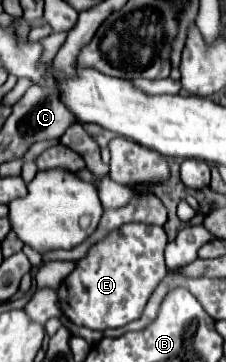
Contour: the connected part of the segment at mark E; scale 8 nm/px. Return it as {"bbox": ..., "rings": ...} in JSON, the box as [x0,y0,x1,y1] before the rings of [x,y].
{"bbox":[58,222,166,332],"rings":[[[130,222],[112,230],[96,242],[84,258],[76,262],[76,268],[66,276],[58,290],[62,314],[76,326],[104,332],[106,328],[120,328],[136,320],[150,294],[166,276],[164,246],[166,232],[160,226],[148,226]]]}

